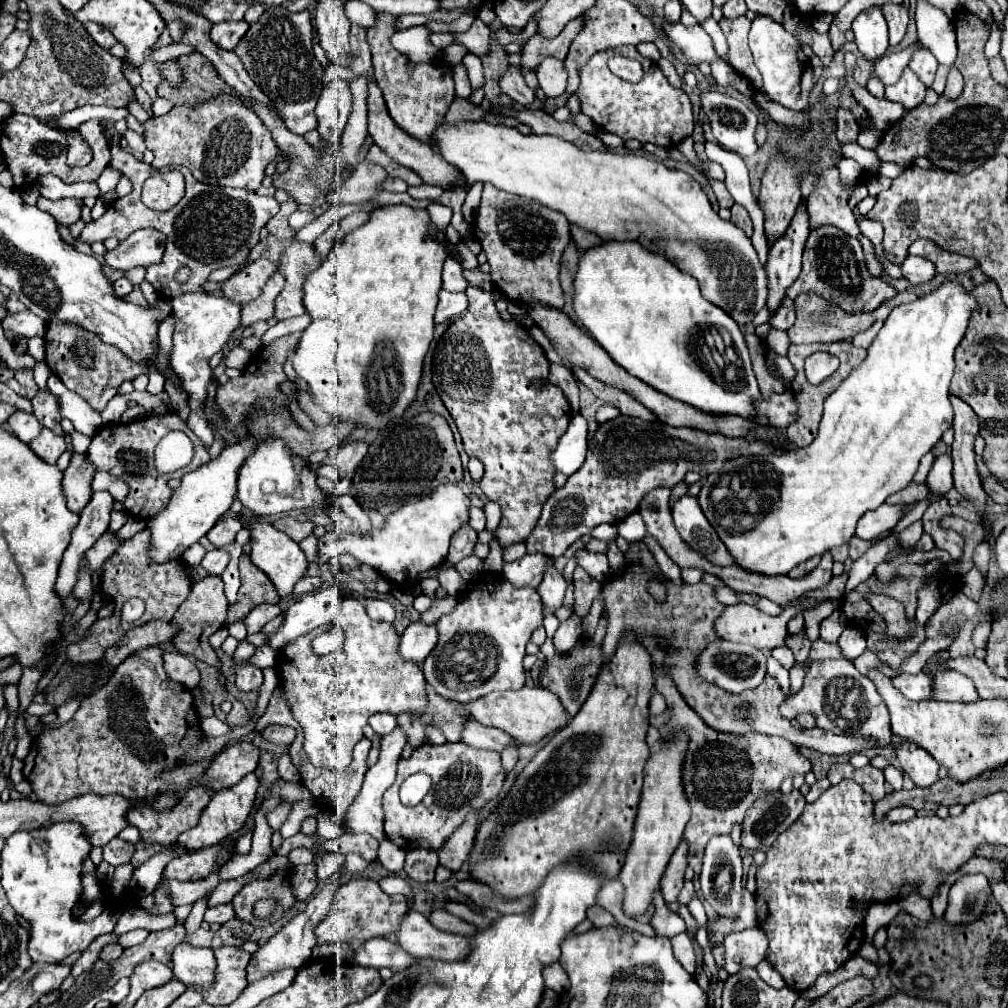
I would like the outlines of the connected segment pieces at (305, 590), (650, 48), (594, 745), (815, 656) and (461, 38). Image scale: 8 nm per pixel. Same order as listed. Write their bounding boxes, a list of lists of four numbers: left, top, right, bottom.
[[295,576,323,594],[637,42,661,62],[469,642,651,898],[809,638,842,660],[451,20,491,56]]

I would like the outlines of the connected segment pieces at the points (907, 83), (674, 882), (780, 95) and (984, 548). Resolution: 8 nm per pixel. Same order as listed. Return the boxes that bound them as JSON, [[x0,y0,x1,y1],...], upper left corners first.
[[885,66,927,110],[661,842,687,902],[749,16,815,112],[973,540,991,574]]

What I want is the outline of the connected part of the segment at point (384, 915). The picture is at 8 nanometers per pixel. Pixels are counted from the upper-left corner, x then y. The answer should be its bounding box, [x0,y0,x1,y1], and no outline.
[315,878,407,946]

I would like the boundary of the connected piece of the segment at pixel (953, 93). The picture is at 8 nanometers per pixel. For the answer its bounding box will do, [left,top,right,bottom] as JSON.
[943,68,963,98]

